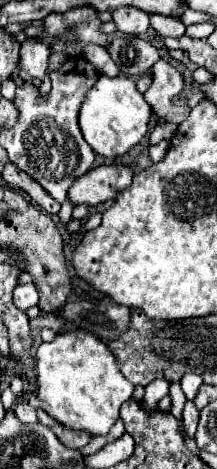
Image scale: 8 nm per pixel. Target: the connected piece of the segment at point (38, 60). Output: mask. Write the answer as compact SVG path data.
M26 39L20 49L20 69L26 71L32 79L44 79L48 71L50 49L36 39Z

